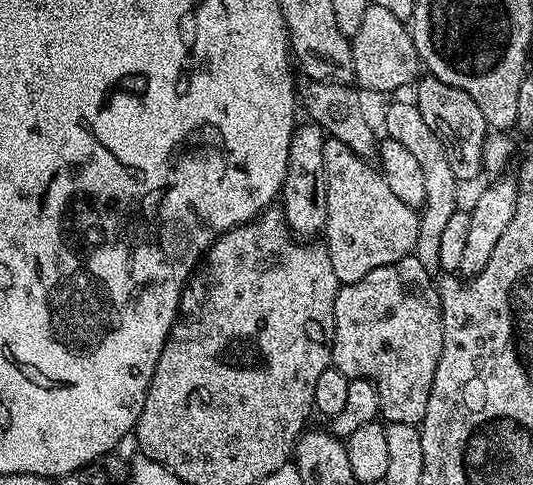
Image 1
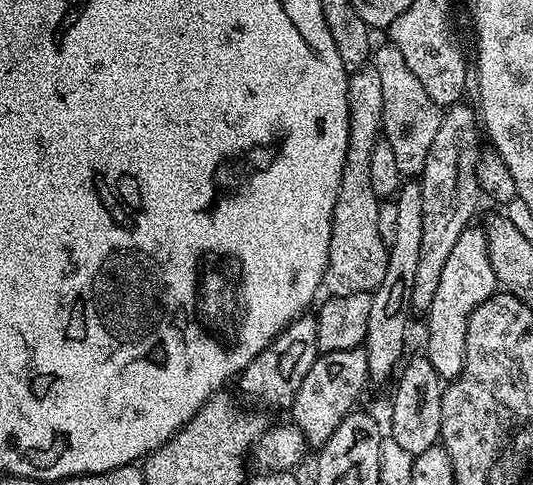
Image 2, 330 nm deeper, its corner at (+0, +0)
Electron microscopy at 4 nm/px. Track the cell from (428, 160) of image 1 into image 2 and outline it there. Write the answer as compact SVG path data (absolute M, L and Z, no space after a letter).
M387 42L375 49L374 67L379 77L382 78L382 102L384 103L383 127L405 128L408 136L420 147L420 150L427 149L432 139L438 134L441 123L442 108L435 104L426 94L426 86L418 82L414 70L406 62L402 50L396 47L395 43Z

